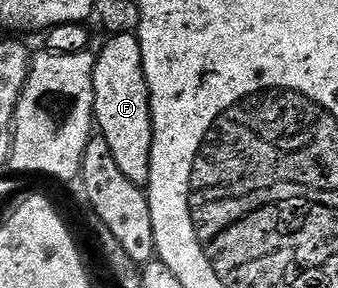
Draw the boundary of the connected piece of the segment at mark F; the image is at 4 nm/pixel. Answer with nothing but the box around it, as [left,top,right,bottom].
[93,34,155,187]

